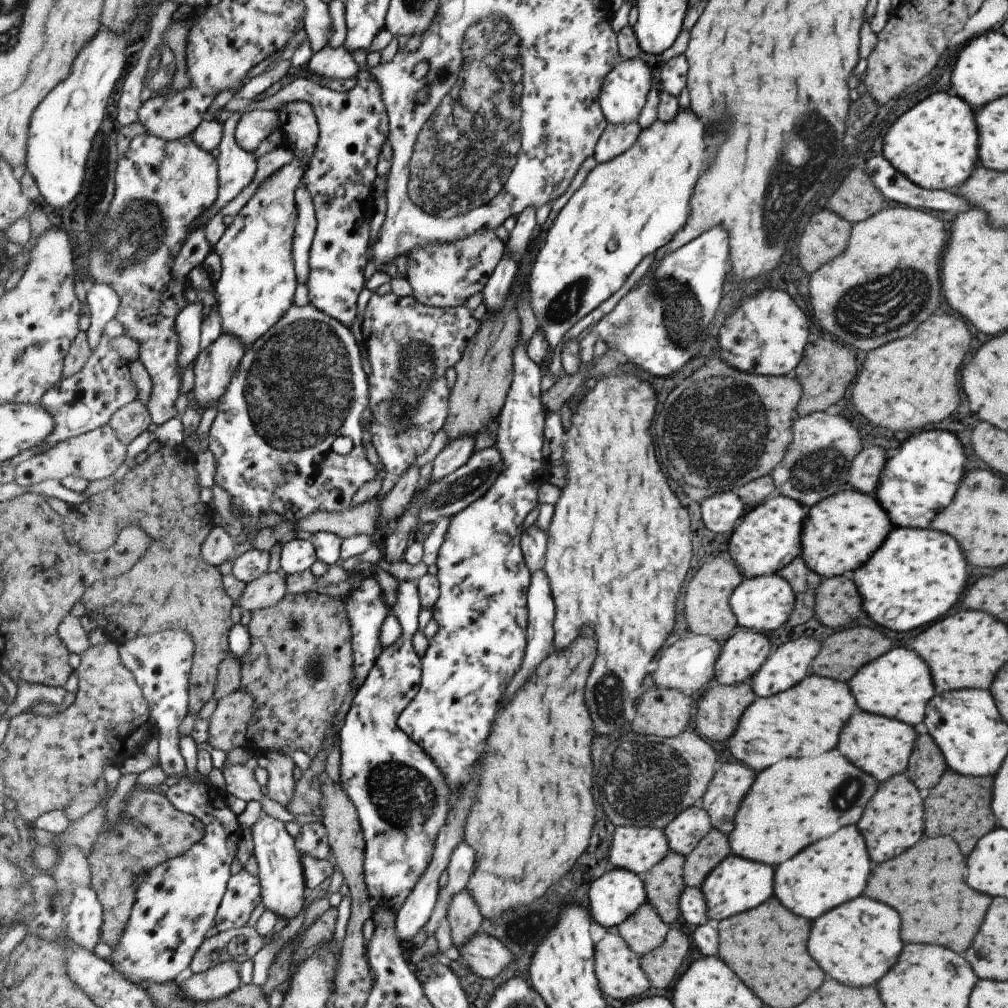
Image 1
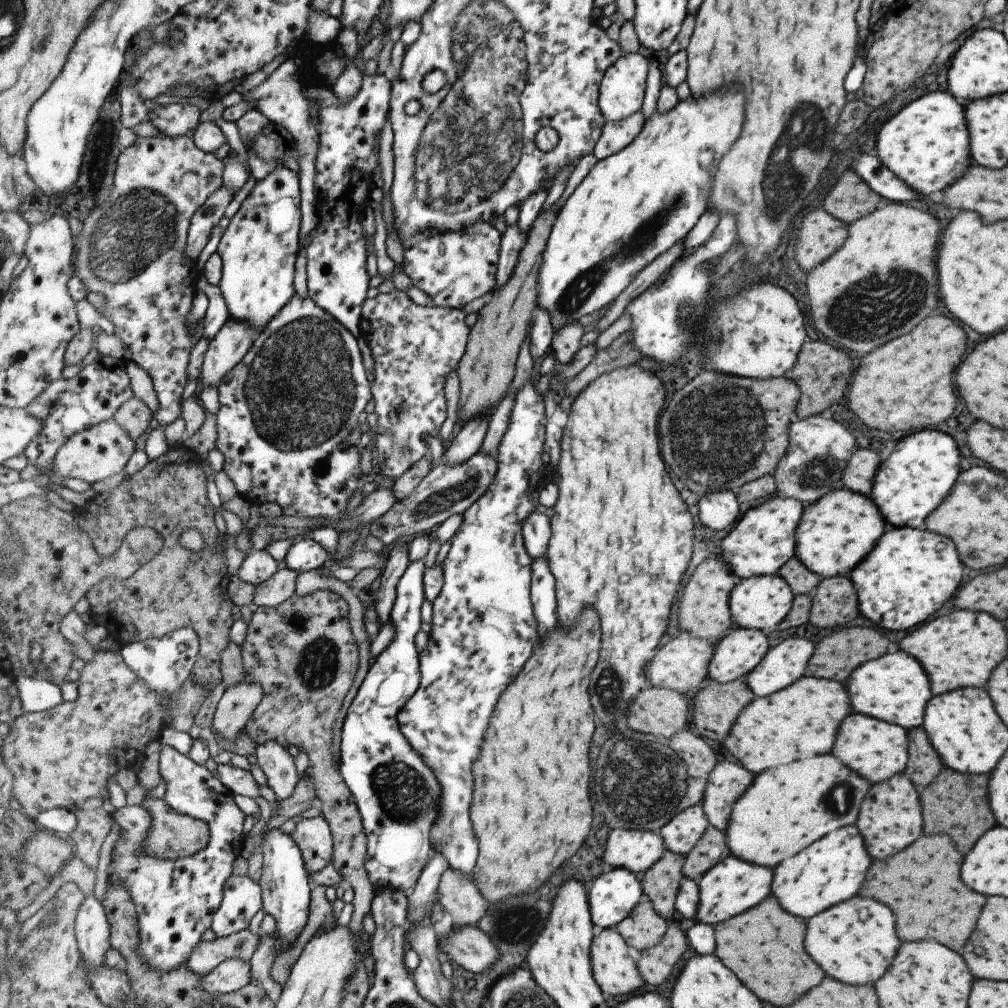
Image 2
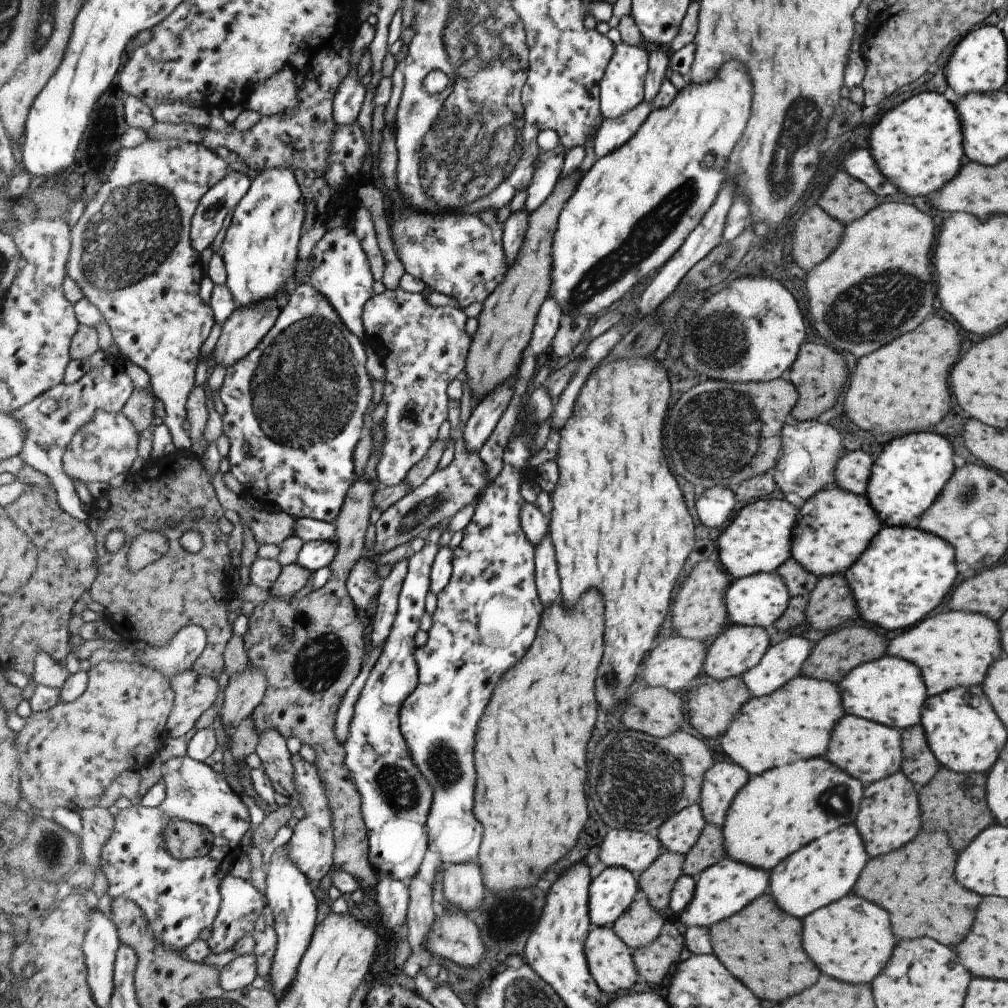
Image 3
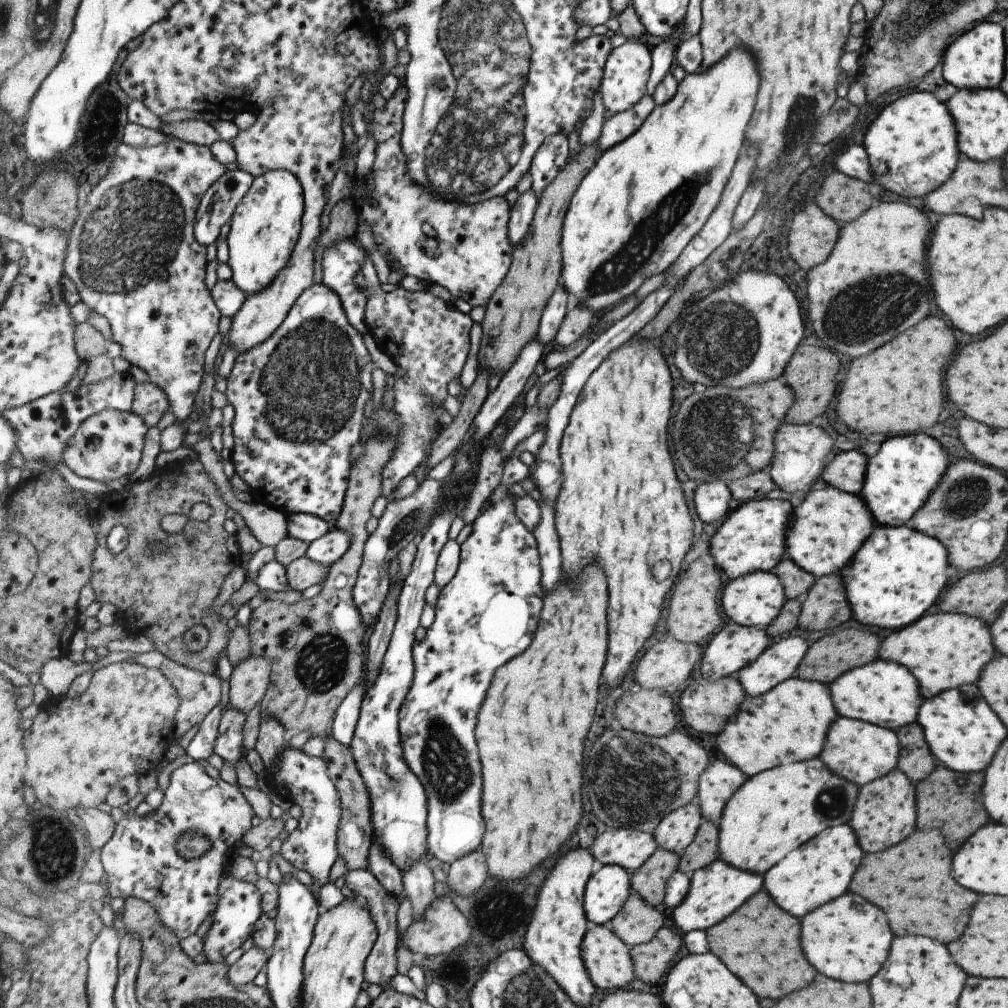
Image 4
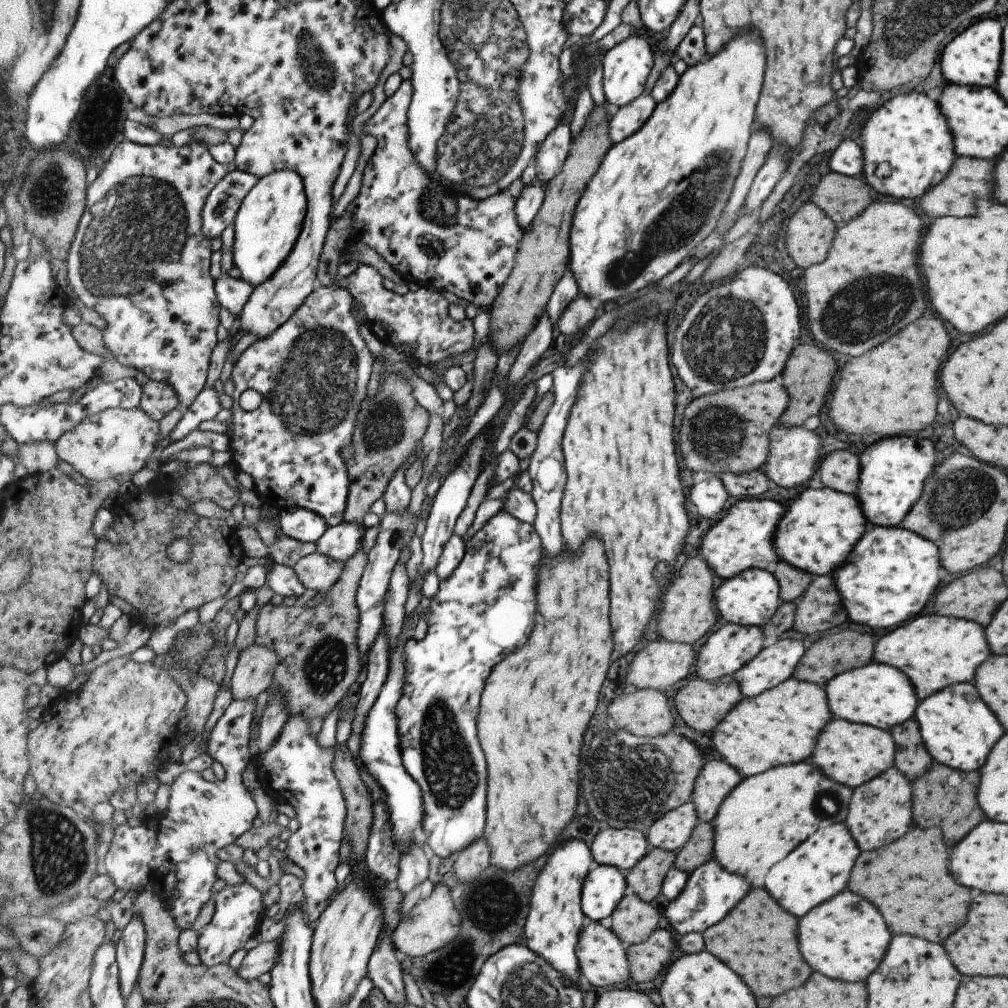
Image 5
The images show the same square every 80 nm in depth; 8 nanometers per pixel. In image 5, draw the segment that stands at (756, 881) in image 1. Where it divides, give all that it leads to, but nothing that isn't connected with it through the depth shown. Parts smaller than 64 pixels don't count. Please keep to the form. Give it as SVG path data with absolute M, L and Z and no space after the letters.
M713 859L690 874L686 889L664 908L663 915L673 929L680 935L704 933L710 926L717 924L742 900L753 886L747 879L723 870Z

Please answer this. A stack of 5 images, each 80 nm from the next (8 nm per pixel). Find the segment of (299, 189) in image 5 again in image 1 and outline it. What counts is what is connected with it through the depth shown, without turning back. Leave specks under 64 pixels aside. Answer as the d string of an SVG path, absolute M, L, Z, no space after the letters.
M296 155L293 156L291 164L281 167L274 172L264 182L262 182L256 189L255 194L246 202L243 208L234 216L232 223L225 228L222 238L219 240L213 250L217 251L222 258L222 271L219 280L215 282L216 294L220 300L220 313L222 314L222 327L224 332L242 338L245 346L253 346L259 338L261 338L293 305L293 298L295 298L295 290L297 290L298 276L296 264L294 261L294 238L295 231L298 225L298 202L296 201L296 193L299 185L302 184L304 174L306 173L309 163L303 162Z

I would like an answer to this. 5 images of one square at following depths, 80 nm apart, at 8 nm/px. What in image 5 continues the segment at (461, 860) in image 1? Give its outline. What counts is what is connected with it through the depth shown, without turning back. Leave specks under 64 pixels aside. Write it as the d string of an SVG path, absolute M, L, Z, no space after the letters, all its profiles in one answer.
M501 508L491 519L489 519L480 531L477 531L473 537L466 541L467 550L463 562L455 569L449 578L440 582L439 592L431 599L428 608L421 613L428 622L428 633L420 641L411 638L406 644L404 658L406 659L406 683L404 684L402 699L396 706L398 714L398 729L400 734L400 745L402 746L402 759L407 772L419 783L424 794L424 806L426 816L422 822L423 838L438 857L442 859L454 858L458 852L465 850L470 844L473 844L478 838L484 836L485 820L487 820L487 760L485 752L481 748L481 742L478 735L478 718L482 708L482 696L486 690L486 682L489 680L491 670L511 652L515 652L519 646L523 646L535 624L535 610L537 610L537 568L541 562L542 538L539 536L535 525L521 522L510 512Z

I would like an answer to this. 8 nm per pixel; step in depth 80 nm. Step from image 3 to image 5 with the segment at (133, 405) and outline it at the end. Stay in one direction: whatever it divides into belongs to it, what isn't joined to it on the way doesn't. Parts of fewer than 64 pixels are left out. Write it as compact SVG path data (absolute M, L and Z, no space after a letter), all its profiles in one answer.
M150 380L143 386L140 407L155 420L163 420L171 410L181 408L180 398L170 382Z

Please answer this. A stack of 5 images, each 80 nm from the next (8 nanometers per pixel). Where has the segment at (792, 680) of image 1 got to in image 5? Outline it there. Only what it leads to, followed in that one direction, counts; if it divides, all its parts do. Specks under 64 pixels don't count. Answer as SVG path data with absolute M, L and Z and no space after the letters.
M776 639L763 647L750 661L732 674L743 696L755 697L792 676L804 653L803 643L796 639Z

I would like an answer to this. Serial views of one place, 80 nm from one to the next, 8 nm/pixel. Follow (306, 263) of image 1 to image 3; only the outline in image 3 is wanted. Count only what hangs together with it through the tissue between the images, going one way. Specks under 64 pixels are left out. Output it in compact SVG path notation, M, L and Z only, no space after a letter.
M288 66L279 74L259 85L251 95L248 106L263 115L294 113L298 107L294 72Z

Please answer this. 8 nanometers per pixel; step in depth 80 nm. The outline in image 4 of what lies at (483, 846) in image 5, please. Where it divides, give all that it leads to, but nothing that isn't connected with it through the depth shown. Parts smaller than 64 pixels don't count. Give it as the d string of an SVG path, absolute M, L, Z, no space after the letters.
M474 850L458 861L454 861L449 869L449 880L452 889L463 896L475 894L489 878L487 858L483 850Z

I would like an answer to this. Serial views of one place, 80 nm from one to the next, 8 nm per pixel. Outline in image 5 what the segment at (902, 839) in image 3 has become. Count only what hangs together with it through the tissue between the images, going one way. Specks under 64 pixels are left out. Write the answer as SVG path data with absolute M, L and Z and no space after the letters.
M894 765L889 766L881 774L852 789L844 822L860 851L875 850L893 842L913 825L910 782Z

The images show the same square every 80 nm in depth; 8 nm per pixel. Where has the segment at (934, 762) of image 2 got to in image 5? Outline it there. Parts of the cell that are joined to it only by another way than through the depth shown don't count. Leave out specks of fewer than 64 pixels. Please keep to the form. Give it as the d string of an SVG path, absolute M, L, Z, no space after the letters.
M911 718L888 730L894 745L894 766L909 781L915 781L933 762L924 747L919 727Z

